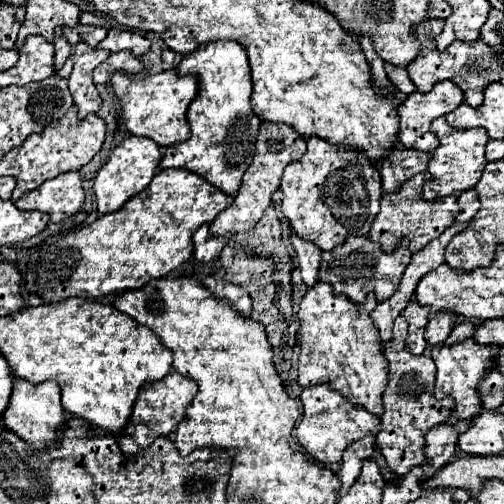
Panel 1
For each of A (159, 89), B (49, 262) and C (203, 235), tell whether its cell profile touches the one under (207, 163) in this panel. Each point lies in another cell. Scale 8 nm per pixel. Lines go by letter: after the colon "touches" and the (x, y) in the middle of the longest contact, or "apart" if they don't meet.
A: touches (191, 103)
B: touches (200, 177)
C: apart

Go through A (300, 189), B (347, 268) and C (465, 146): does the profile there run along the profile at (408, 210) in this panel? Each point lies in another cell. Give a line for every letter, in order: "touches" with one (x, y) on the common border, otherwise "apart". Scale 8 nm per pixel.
A: touches (376, 214)
B: touches (394, 248)
C: touches (423, 186)

